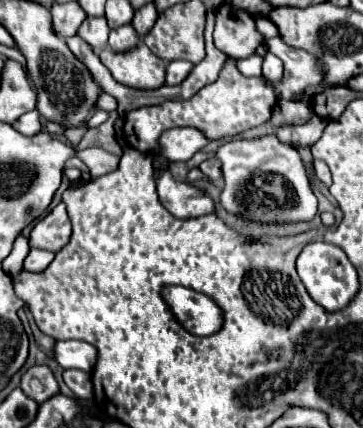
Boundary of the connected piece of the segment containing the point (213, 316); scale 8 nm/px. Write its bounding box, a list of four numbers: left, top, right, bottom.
[163,286,223,336]

